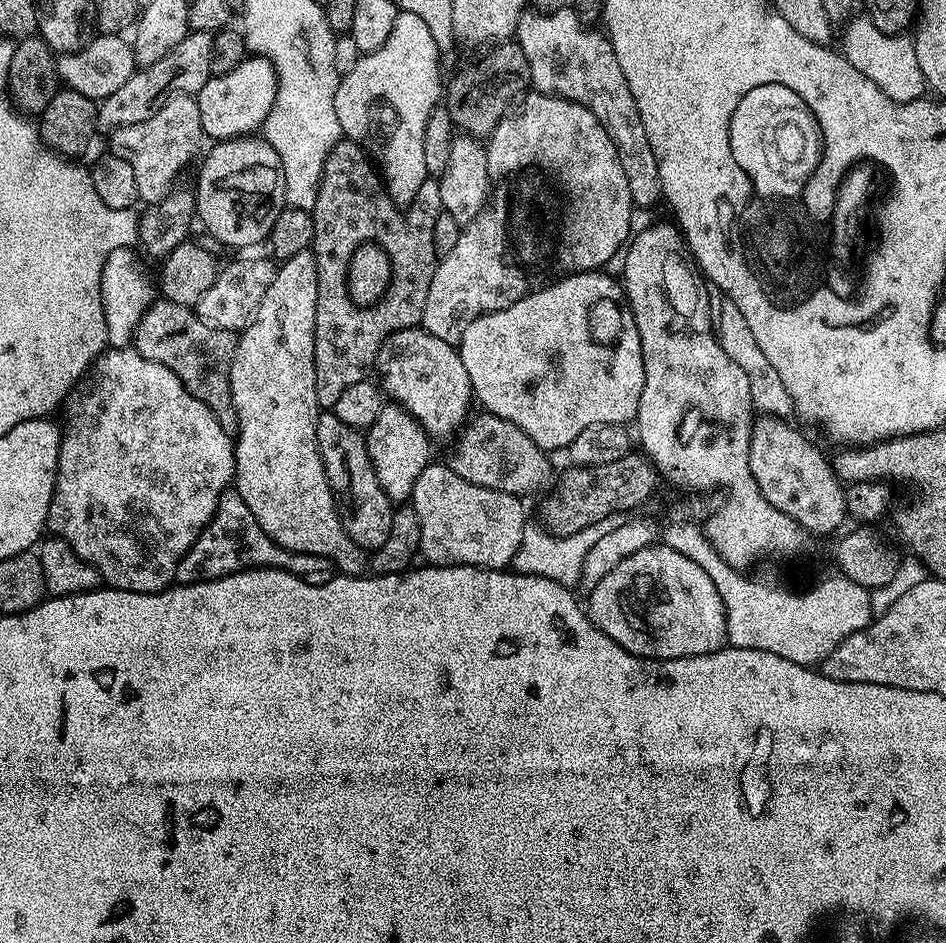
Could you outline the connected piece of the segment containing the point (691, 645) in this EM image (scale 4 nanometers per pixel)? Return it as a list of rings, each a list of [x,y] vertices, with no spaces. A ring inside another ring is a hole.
[[[663,542],[654,543],[646,550],[638,550],[638,554],[630,554],[630,558],[622,558],[622,562],[618,562],[618,566],[614,566],[614,570],[610,570],[610,574],[606,574],[606,578],[602,578],[602,582],[598,582],[598,586],[594,586],[594,590],[587,593],[586,599],[588,599],[588,604],[586,600],[587,614],[594,622],[594,626],[598,626],[598,630],[602,630],[602,634],[606,634],[611,640],[618,642],[618,646],[622,646],[628,652],[633,652],[635,656],[644,656],[648,660],[677,660],[687,656],[719,652],[721,648],[725,647],[728,639],[726,610],[722,598],[718,594],[718,586],[714,586],[714,582],[710,582],[710,574],[706,574],[706,570],[702,570],[702,566],[698,566],[698,562],[692,562],[690,558],[686,558],[686,554],[678,554],[678,550],[674,550]]]

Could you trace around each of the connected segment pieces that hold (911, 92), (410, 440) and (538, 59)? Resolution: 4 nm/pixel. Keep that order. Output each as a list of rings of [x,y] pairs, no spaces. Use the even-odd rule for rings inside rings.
[[[867,14],[853,15],[843,25],[844,48],[842,54],[858,74],[866,74],[874,86],[878,86],[891,100],[899,104],[909,104],[912,100],[921,99],[925,95],[924,75],[918,66],[918,56],[914,50],[914,39],[908,34],[883,32],[874,26]]]
[[[386,402],[382,410],[378,410],[378,418],[374,418],[366,430],[366,439],[370,462],[374,466],[374,474],[378,474],[382,490],[394,502],[407,501],[414,490],[414,482],[418,482],[418,474],[422,474],[433,459],[433,441],[428,433],[401,404]]]
[[[575,7],[557,8],[555,10],[539,10],[540,12],[530,12],[524,10],[520,15],[520,21],[516,23],[514,33],[515,43],[519,44],[522,54],[526,54],[526,62],[528,63],[527,75],[532,76],[531,87],[538,92],[545,92],[547,96],[557,96],[558,98],[566,98],[570,102],[578,102],[582,106],[586,106],[586,110],[590,110],[602,122],[602,126],[606,126],[606,130],[610,134],[610,138],[614,142],[614,146],[618,150],[618,158],[622,162],[622,171],[626,173],[626,182],[630,182],[630,194],[632,195],[632,203],[637,209],[648,208],[651,204],[660,204],[662,193],[660,190],[660,179],[658,178],[658,158],[654,158],[654,150],[650,150],[650,142],[646,138],[646,130],[642,126],[642,118],[638,114],[638,106],[634,102],[634,94],[630,94],[630,86],[626,82],[626,74],[622,74],[622,66],[618,66],[618,58],[616,51],[611,42],[608,41],[607,35],[603,31],[591,32],[590,29],[584,28],[581,13]]]

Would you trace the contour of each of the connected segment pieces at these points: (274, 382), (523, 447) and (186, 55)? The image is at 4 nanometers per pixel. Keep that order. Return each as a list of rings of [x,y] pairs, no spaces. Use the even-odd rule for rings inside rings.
[[[311,251],[302,254],[294,254],[294,258],[283,261],[277,267],[274,274],[274,282],[266,286],[266,294],[262,294],[262,302],[258,302],[256,311],[252,313],[248,327],[239,333],[236,349],[232,355],[232,365],[228,371],[228,385],[232,395],[232,405],[236,411],[236,417],[240,419],[240,430],[235,433],[234,447],[236,449],[236,475],[234,477],[235,491],[239,492],[241,498],[250,506],[250,514],[266,530],[266,534],[278,546],[282,546],[291,552],[302,554],[314,554],[322,558],[330,558],[334,562],[337,573],[345,576],[363,576],[369,571],[370,556],[346,530],[340,521],[340,515],[334,502],[334,494],[330,490],[330,482],[326,478],[326,470],[322,466],[322,458],[318,454],[318,418],[322,409],[319,406],[318,395],[315,394],[315,338],[316,338],[316,307],[318,306],[318,266]]]
[[[481,411],[479,415],[473,415],[459,433],[456,449],[446,460],[448,469],[458,478],[474,482],[474,486],[502,490],[511,496],[528,498],[531,492],[547,493],[554,484],[549,453],[514,426],[514,422],[506,422],[506,418],[498,418],[493,412]]]
[[[189,31],[186,38],[182,38],[182,42],[178,42],[178,46],[174,46],[174,50],[170,50],[170,54],[165,54],[162,58],[158,58],[158,62],[154,62],[145,68],[137,67],[132,77],[123,83],[114,94],[110,94],[104,100],[99,101],[98,111],[96,113],[96,123],[101,129],[115,130],[122,126],[137,124],[138,122],[146,122],[146,118],[152,115],[165,100],[173,96],[195,96],[197,92],[202,90],[202,86],[206,86],[206,82],[211,78],[210,70],[210,50],[212,49],[213,33],[210,32],[193,32]]]

